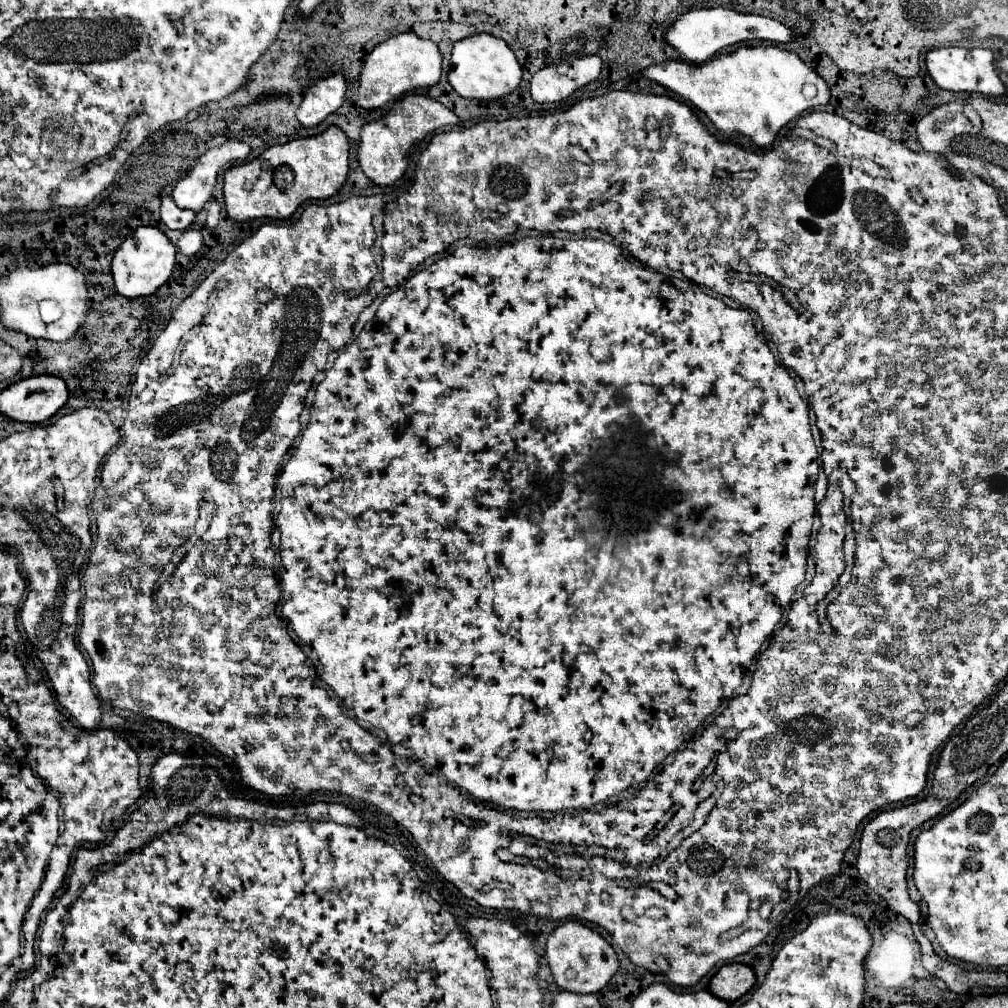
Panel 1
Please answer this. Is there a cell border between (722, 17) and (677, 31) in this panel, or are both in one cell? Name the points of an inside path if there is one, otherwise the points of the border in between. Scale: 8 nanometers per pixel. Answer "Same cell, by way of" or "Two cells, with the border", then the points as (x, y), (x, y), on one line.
Same cell, by way of (699, 25)

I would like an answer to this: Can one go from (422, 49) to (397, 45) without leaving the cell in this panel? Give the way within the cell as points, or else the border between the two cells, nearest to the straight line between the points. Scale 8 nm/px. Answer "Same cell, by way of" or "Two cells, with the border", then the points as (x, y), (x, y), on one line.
Same cell, by way of (410, 44)

